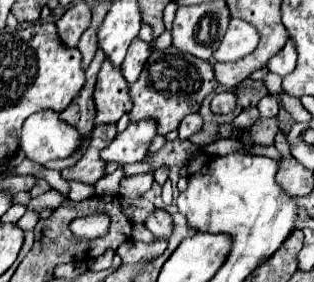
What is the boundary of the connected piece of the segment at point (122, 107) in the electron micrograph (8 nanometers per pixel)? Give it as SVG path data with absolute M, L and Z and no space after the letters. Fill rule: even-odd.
M109 59L103 63L103 69L99 71L93 97L97 105L97 125L117 123L119 117L131 109L129 83L123 77L121 67L115 67Z

